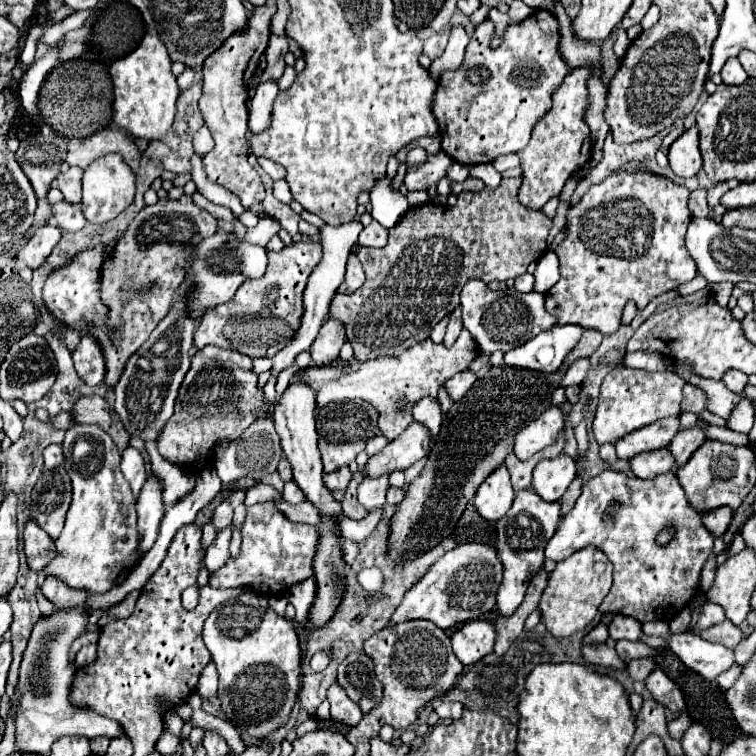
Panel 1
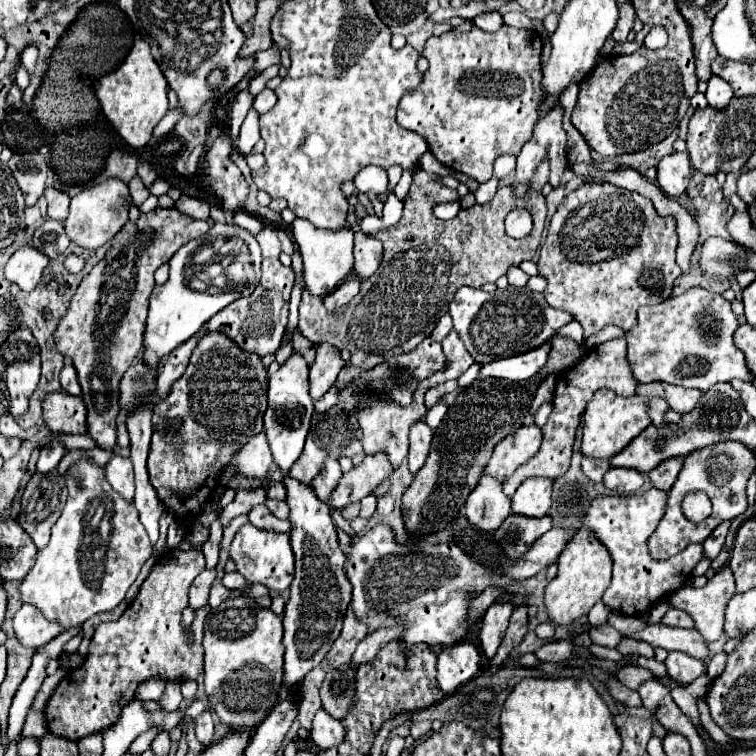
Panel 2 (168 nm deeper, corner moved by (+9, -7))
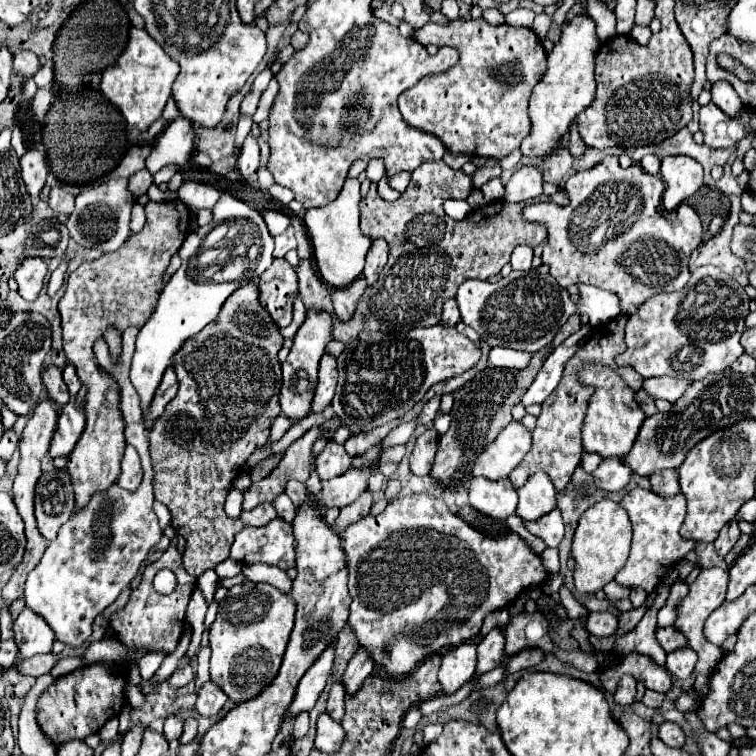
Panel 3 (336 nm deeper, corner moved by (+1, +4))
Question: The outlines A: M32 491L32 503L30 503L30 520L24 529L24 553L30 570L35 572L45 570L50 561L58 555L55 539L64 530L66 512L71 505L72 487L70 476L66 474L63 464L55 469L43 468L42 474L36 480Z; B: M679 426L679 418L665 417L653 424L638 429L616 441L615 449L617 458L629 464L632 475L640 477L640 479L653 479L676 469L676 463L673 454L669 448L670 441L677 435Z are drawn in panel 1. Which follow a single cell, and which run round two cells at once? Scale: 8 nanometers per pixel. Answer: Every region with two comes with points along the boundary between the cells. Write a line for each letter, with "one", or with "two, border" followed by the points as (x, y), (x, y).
A: two, border (30, 518), (42, 528), (54, 539)
B: two, border (668, 446), (662, 445), (653, 450), (643, 450), (635, 454), (628, 462)

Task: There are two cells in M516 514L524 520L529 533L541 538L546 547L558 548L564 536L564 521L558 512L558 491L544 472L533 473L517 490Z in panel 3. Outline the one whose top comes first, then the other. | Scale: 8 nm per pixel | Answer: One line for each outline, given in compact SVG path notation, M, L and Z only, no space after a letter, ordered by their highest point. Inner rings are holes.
M544 472L533 473L517 493L516 514L524 521L536 521L557 508L558 491Z
M558 508L551 510L536 521L524 521L529 533L541 538L546 547L558 548L564 536L564 521Z

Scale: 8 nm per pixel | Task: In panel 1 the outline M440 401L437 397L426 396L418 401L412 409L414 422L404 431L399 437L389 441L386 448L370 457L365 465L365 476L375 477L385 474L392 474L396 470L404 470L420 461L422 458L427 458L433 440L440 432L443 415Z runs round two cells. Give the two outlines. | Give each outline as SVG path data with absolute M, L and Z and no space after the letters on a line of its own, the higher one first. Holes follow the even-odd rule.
M423 397L412 409L414 422L420 422L426 425L430 429L432 438L434 439L438 436L441 429L443 421L442 414L442 407L437 397Z
M413 422L399 437L389 441L386 448L370 457L365 465L365 476L375 477L404 470L427 458L434 438L430 429L420 422Z

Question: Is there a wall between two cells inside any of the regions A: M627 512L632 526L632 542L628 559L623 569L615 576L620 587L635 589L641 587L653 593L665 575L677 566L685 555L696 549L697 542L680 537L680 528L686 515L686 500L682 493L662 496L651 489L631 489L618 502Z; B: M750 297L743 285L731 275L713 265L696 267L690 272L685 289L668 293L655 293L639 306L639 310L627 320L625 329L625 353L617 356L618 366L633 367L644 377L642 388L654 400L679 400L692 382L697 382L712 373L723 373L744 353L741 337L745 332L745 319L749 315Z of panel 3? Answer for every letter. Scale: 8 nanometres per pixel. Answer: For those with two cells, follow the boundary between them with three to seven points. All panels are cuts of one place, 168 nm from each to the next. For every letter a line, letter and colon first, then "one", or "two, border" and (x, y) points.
A: one
B: two, border (644, 379), (666, 375), (688, 379), (691, 382)

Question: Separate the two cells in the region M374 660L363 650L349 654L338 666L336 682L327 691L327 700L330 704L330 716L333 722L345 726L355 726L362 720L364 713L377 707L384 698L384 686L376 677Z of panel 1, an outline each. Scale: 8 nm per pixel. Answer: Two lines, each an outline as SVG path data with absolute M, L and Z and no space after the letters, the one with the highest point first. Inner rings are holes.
M363 650L349 654L338 666L336 682L345 689L348 697L358 704L363 714L377 707L384 698L384 686L376 677L374 667L374 660Z
M334 682L327 691L327 700L330 704L330 716L333 722L339 722L345 726L355 726L362 720L362 710L358 704L345 692L345 689Z

